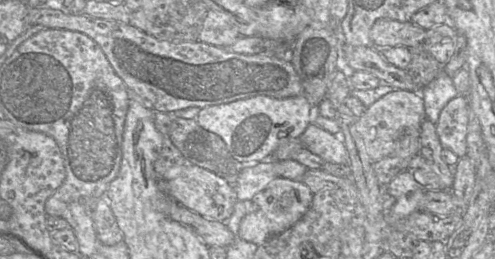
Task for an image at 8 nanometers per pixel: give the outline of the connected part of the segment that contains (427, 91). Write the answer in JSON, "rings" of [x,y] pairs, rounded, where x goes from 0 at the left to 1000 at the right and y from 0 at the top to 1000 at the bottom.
{"rings":[[[891,270],[883,297],[848,347],[857,394],[859,459],[881,479],[897,409],[929,367],[915,328],[915,305]]]}

